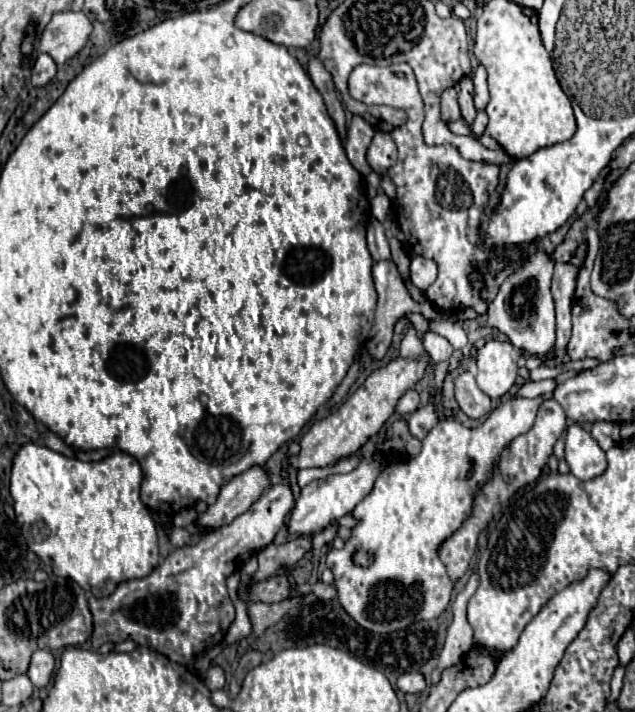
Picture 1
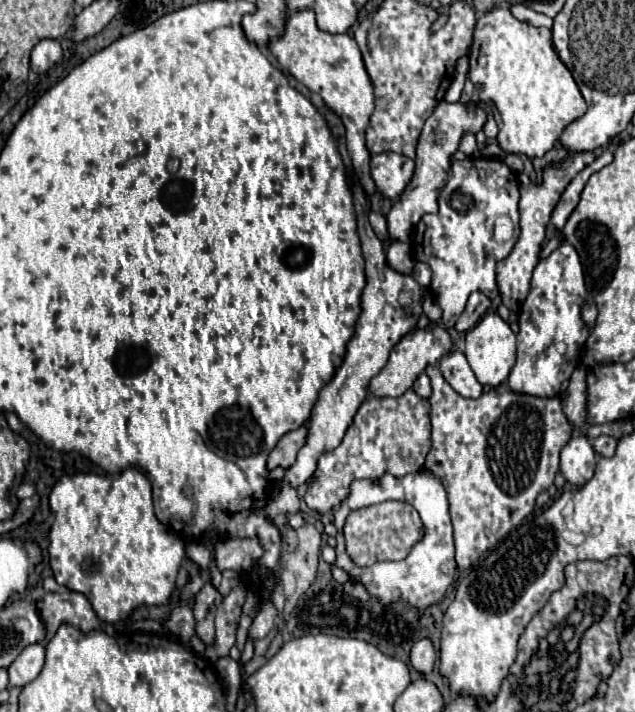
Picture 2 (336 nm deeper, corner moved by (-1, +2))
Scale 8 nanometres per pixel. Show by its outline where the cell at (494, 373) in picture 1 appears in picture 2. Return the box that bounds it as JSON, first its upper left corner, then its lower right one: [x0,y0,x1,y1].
[465,314,515,386]

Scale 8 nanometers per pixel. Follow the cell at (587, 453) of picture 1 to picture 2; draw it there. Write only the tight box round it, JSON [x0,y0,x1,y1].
[561,436,595,486]

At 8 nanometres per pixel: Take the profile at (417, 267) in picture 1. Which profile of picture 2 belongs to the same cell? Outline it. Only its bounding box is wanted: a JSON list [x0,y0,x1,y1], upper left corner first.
[411,262,431,288]

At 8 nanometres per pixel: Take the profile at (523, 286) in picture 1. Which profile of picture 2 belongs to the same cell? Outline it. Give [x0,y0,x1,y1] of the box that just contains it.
[497,152,595,310]

